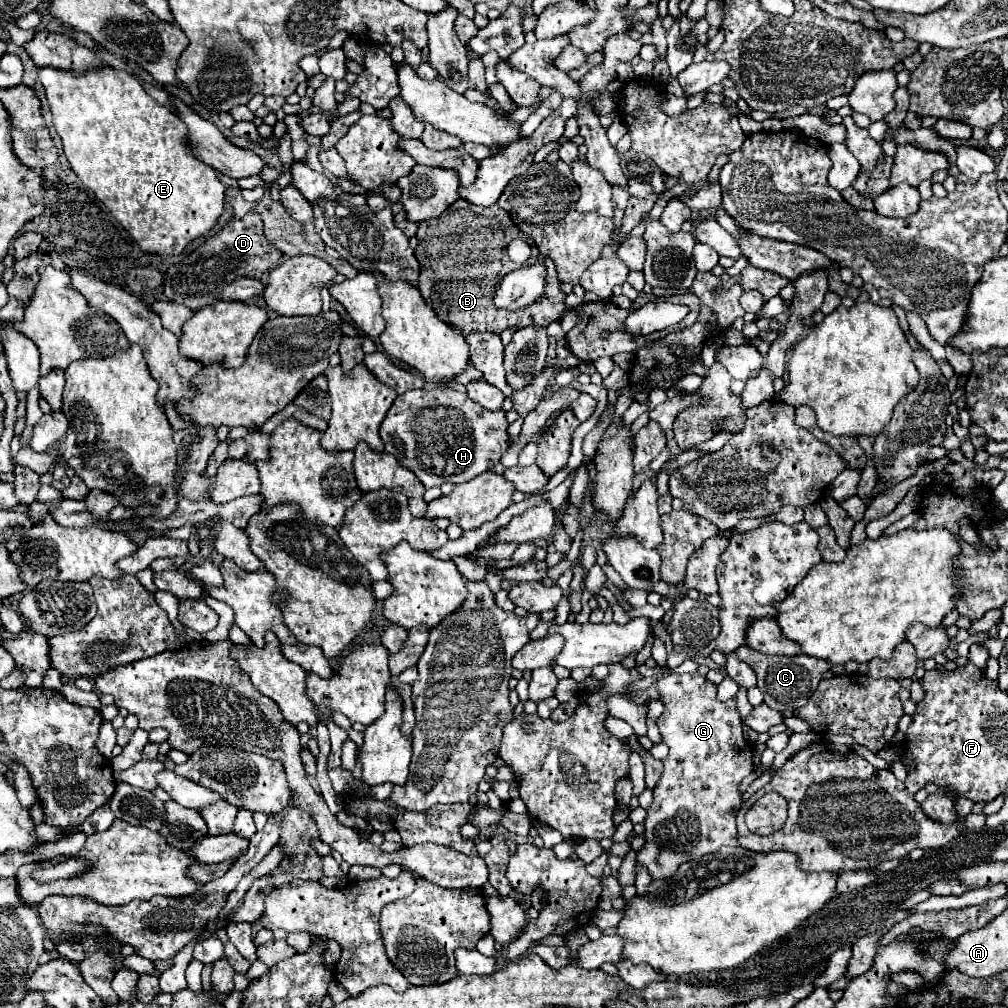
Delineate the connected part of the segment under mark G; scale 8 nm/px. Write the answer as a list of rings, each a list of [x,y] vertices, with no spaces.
[[[698,673],[668,675],[656,683],[664,713],[658,719],[658,727],[664,743],[669,746],[668,757],[662,761],[664,771],[654,789],[654,803],[646,809],[644,821],[644,845],[636,851],[636,863],[646,867],[652,879],[668,879],[684,861],[696,861],[696,857],[714,853],[722,845],[736,847],[736,819],[734,811],[740,803],[740,783],[754,771],[752,747],[742,735],[742,721],[736,711],[736,701],[720,701],[716,697],[718,685],[710,683]]]

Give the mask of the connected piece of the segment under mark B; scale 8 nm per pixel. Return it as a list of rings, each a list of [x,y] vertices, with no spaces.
[[[454,201],[440,217],[434,217],[432,221],[424,221],[418,227],[418,247],[416,247],[416,259],[422,267],[420,283],[416,287],[420,289],[422,297],[436,309],[436,315],[456,325],[462,331],[494,331],[502,333],[506,327],[526,327],[526,325],[550,325],[556,319],[562,319],[566,307],[564,299],[566,295],[560,289],[560,279],[554,267],[554,261],[544,259],[548,269],[548,283],[546,283],[546,295],[522,309],[522,311],[506,311],[498,309],[492,301],[496,293],[496,285],[500,283],[502,275],[514,269],[516,265],[510,261],[506,253],[506,245],[516,239],[524,237],[520,229],[516,229],[514,221],[508,217],[500,205],[490,207],[476,207],[468,201]]]

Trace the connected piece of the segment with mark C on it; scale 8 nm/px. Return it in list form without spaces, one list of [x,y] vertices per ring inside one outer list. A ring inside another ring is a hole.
[[[742,645],[740,649],[734,651],[738,659],[742,659],[744,663],[748,663],[756,675],[758,675],[758,689],[764,695],[764,703],[776,711],[794,711],[800,709],[800,705],[806,705],[808,699],[812,697],[812,693],[816,691],[822,673],[830,671],[832,665],[828,665],[828,661],[820,661],[818,657],[808,657],[804,653],[800,655],[792,655],[792,657],[784,657],[784,655],[764,655],[760,651],[750,649],[748,645]]]

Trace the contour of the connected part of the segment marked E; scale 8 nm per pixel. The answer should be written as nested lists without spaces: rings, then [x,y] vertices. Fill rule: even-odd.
[[[40,67],[38,69],[40,75],[40,83],[46,89],[46,99],[50,103],[50,111],[52,111],[52,119],[54,119],[54,127],[62,139],[62,147],[64,147],[64,155],[72,167],[72,171],[82,179],[82,183],[108,207],[108,211],[114,215],[114,219],[136,239],[136,243],[140,245],[142,251],[146,253],[160,253],[160,255],[178,255],[192,239],[208,233],[212,229],[212,225],[218,221],[222,209],[224,209],[224,191],[226,187],[218,181],[218,175],[214,169],[208,169],[208,165],[204,165],[204,161],[200,161],[198,157],[192,157],[192,153],[188,153],[188,145],[184,145],[184,133],[188,133],[188,129],[184,129],[184,121],[180,121],[180,117],[176,117],[170,109],[162,107],[160,103],[156,103],[142,87],[142,83],[120,69],[112,69],[112,67],[96,67],[92,71],[86,73],[74,73],[74,71],[58,71],[52,67]]]

